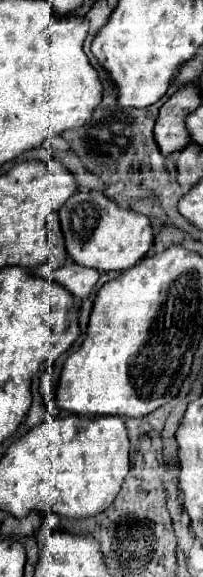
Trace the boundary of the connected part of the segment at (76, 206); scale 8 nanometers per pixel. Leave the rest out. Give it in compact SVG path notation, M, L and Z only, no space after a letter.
M74 194L60 210L60 228L68 256L86 268L100 272L132 268L152 248L152 228L144 214L116 206L102 194Z

